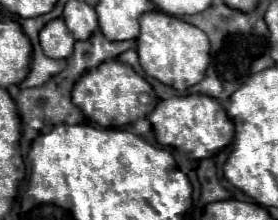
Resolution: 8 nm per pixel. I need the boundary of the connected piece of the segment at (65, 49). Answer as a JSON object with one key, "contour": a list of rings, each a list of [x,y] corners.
{"contour":[[[53,19],[49,21],[41,33],[39,33],[39,41],[43,47],[43,53],[47,57],[53,59],[65,59],[73,53],[73,35],[71,31],[67,31],[67,25],[63,23],[63,19]]]}

